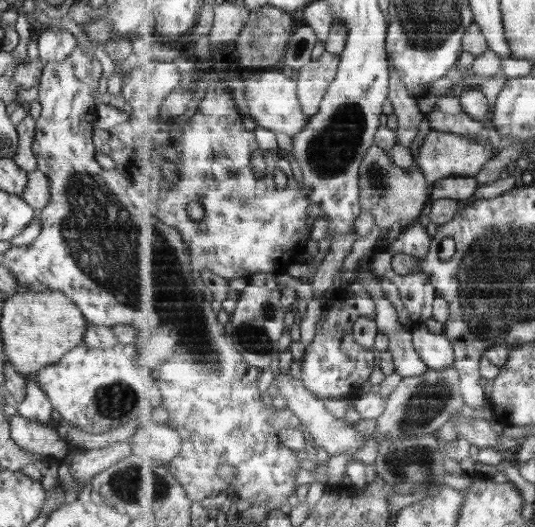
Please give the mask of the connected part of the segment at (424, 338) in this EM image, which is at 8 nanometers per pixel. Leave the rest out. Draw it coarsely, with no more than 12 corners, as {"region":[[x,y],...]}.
{"region":[[422,323],[413,331],[429,366],[443,370],[456,364],[454,341]]}

